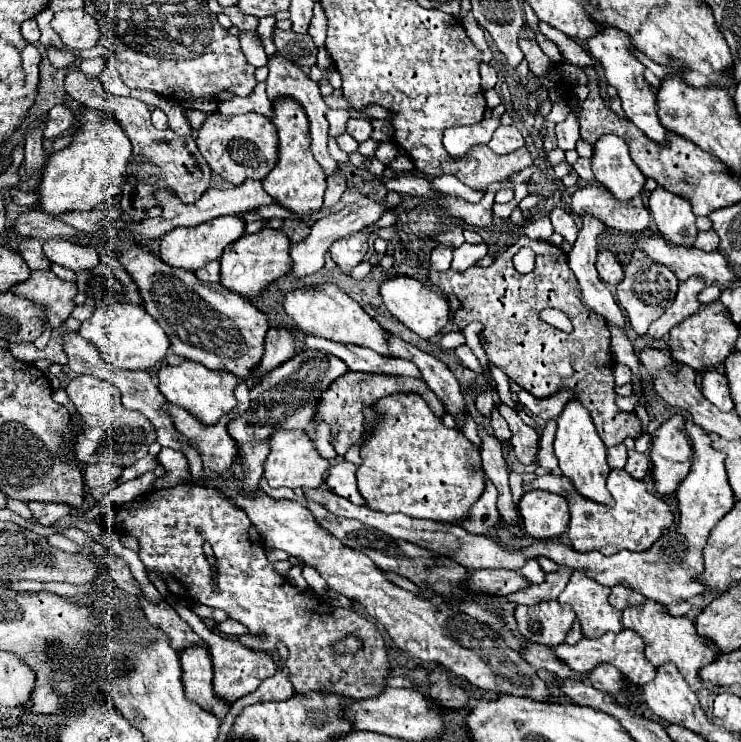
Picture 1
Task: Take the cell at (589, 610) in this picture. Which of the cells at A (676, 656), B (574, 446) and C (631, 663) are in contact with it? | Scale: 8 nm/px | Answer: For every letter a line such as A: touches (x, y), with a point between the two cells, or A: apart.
A: touches (621, 620)
B: apart
C: touches (603, 634)

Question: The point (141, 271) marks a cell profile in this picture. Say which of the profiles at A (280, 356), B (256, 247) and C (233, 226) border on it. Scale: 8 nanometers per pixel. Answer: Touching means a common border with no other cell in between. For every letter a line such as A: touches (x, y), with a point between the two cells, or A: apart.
A: touches (261, 356)
B: touches (232, 290)
C: touches (173, 266)

